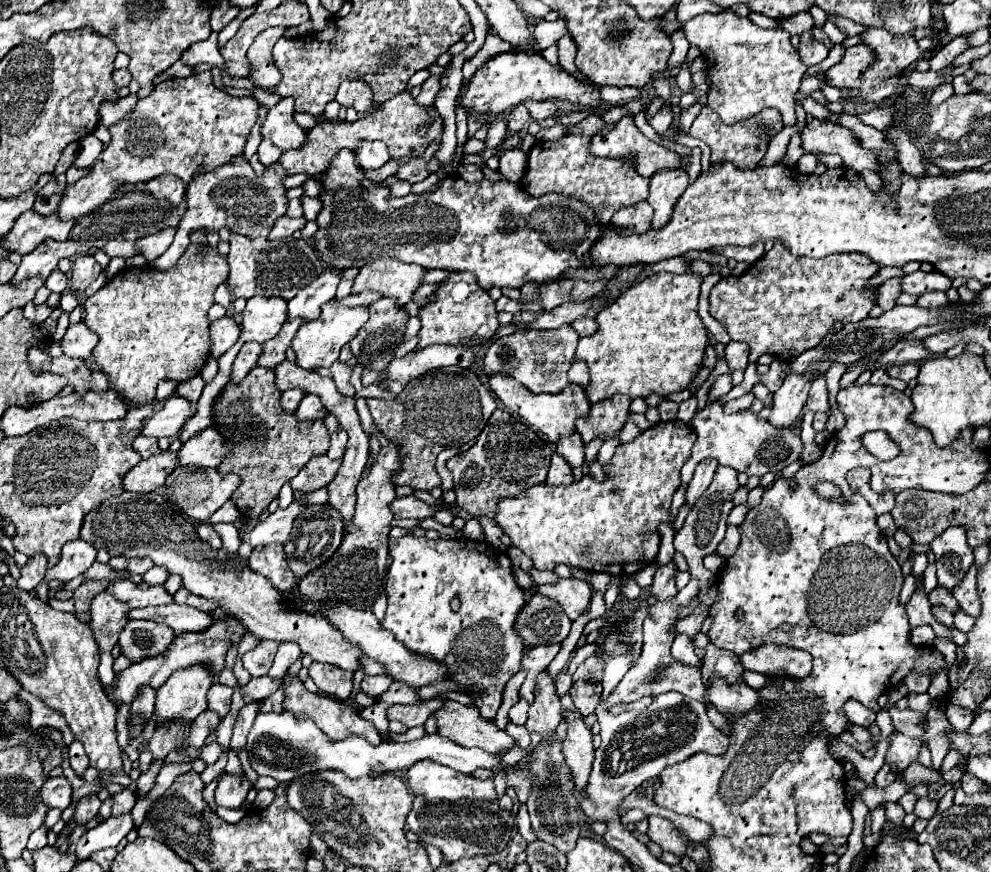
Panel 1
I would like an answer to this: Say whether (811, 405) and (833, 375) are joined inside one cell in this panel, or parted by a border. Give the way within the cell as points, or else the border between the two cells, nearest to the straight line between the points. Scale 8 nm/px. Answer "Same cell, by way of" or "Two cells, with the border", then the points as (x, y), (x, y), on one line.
Two cells, with the border (824, 376), (827, 383), (827, 389), (829, 391), (829, 404), (831, 410)

